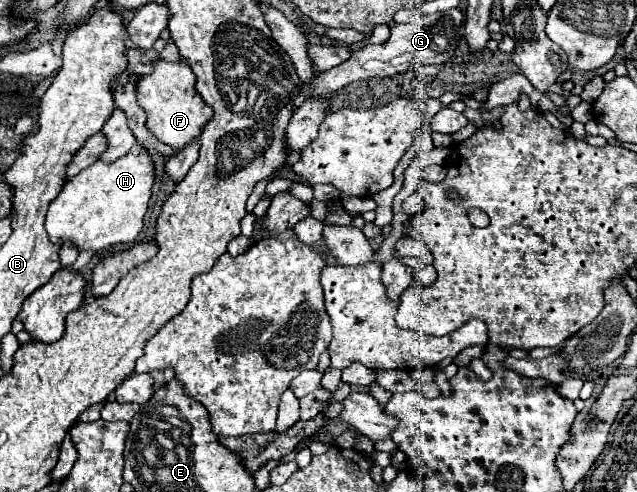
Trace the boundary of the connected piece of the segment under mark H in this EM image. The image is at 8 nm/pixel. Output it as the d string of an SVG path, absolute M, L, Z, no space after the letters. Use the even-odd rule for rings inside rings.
M146 149L138 155L128 153L112 163L98 159L94 165L74 175L74 179L68 179L60 195L50 203L46 231L52 243L70 241L80 251L102 251L110 245L132 243L144 227L154 177L154 161Z

